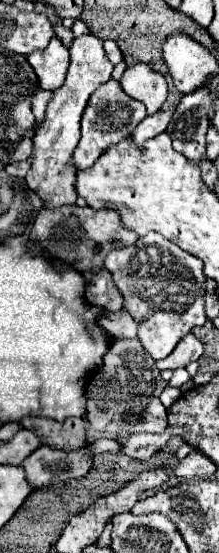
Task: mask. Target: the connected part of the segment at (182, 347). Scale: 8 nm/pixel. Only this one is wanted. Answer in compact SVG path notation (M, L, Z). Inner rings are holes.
M185 335L179 345L173 349L173 353L161 361L157 361L157 367L161 371L167 369L179 369L179 367L187 367L187 363L191 361L199 361L199 357L203 355L203 343L193 335Z

